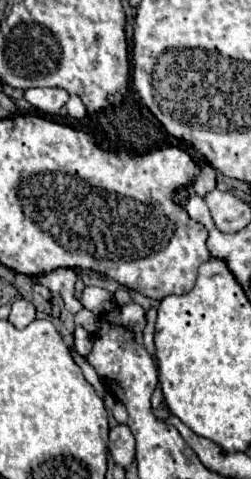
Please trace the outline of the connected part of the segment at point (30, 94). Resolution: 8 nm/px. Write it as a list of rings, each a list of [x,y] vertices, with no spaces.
[[[26,89],[24,99],[30,101],[32,107],[40,109],[42,113],[54,115],[68,101],[68,93],[64,89]]]

